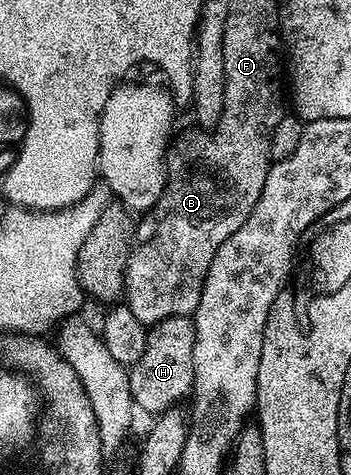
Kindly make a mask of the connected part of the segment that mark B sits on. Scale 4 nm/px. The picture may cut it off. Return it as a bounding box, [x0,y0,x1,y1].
[125,89,284,327]

